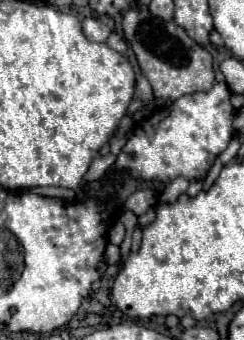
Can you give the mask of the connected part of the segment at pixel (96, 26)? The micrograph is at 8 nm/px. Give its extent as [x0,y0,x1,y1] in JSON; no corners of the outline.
[83,17,111,43]

